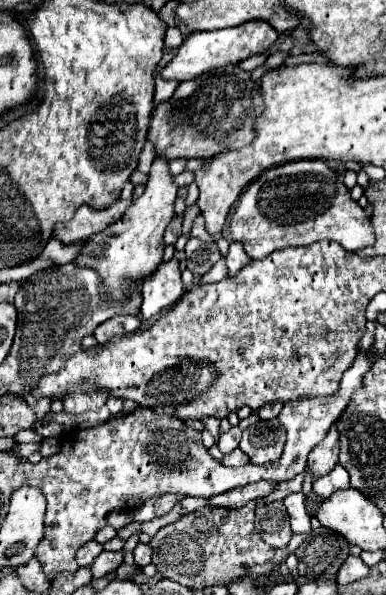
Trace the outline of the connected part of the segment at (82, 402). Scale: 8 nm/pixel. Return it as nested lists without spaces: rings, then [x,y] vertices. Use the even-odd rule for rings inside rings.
[[[66,394],[62,398],[64,414],[82,414],[88,410],[98,410],[106,402],[106,394]]]

